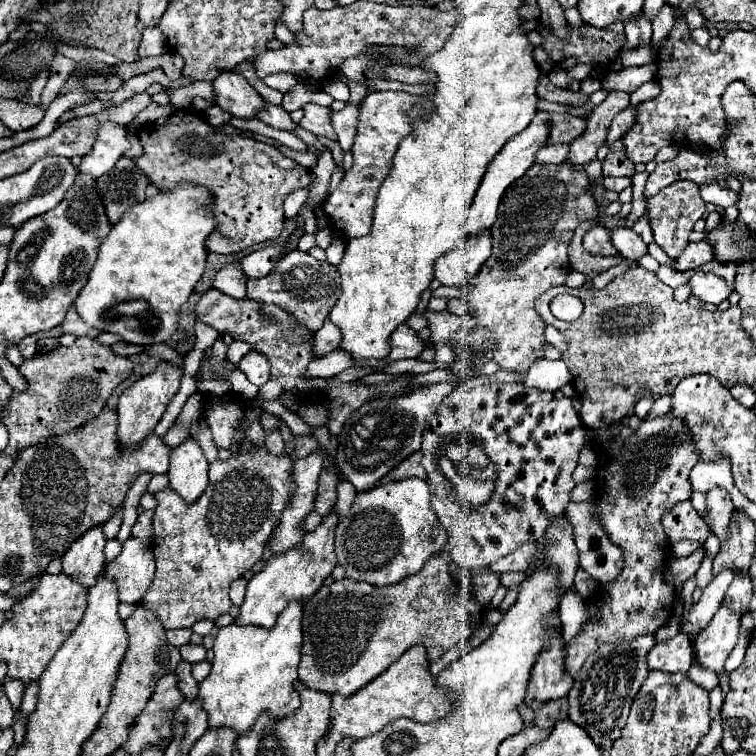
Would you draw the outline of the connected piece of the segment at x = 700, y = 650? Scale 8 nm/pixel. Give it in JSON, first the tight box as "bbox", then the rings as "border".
{"bbox":[695,604,741,672],"border":[[[721,604],[717,614],[711,618],[707,628],[695,636],[695,654],[701,666],[719,672],[733,646],[737,644],[737,634],[741,628],[741,618],[735,610]]]}

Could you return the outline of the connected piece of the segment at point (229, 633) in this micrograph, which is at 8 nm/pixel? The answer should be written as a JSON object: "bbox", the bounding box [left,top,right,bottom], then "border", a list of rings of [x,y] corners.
{"bbox":[199,600,303,734],"border":[[[295,600],[291,602],[279,616],[273,628],[263,626],[239,626],[229,624],[221,628],[215,636],[215,660],[211,674],[199,684],[199,700],[203,704],[203,710],[207,712],[209,726],[231,726],[237,730],[237,734],[245,734],[255,718],[261,712],[273,712],[273,718],[281,718],[291,714],[299,706],[297,690],[293,688],[293,682],[297,680],[297,666],[301,658],[301,620],[303,620],[303,602]]]}

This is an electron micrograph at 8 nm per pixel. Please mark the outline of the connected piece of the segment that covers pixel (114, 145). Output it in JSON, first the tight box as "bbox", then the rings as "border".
{"bbox":[77,124,129,178],"border":[[[103,124],[99,128],[99,136],[93,150],[87,156],[83,156],[77,170],[79,174],[89,174],[93,178],[99,178],[115,166],[115,162],[123,156],[125,150],[129,150],[129,142],[123,126]]]}

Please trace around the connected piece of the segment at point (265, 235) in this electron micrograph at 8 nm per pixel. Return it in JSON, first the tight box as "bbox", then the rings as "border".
{"bbox":[135,110,311,254],"border":[[[177,110],[165,122],[141,128],[143,156],[135,158],[135,164],[163,192],[191,182],[201,184],[215,196],[211,210],[217,226],[205,240],[207,250],[233,254],[253,244],[275,240],[285,222],[283,200],[293,190],[309,186],[311,176],[297,172],[297,162],[285,158],[271,144],[213,132],[205,118],[193,110]]]}

